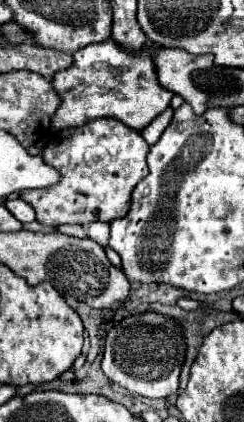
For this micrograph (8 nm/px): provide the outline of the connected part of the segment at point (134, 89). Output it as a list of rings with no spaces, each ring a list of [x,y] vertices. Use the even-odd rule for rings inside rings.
[[[113,38],[97,42],[97,46],[77,50],[73,66],[69,66],[69,70],[59,70],[51,82],[53,90],[57,90],[57,96],[61,98],[61,106],[51,118],[53,130],[83,126],[95,118],[117,118],[125,126],[141,132],[169,108],[173,98],[173,92],[165,90],[157,82],[157,74],[153,70],[153,46],[145,44],[143,50],[129,52],[123,50]],[[111,62],[129,62],[129,68],[117,68]]]

